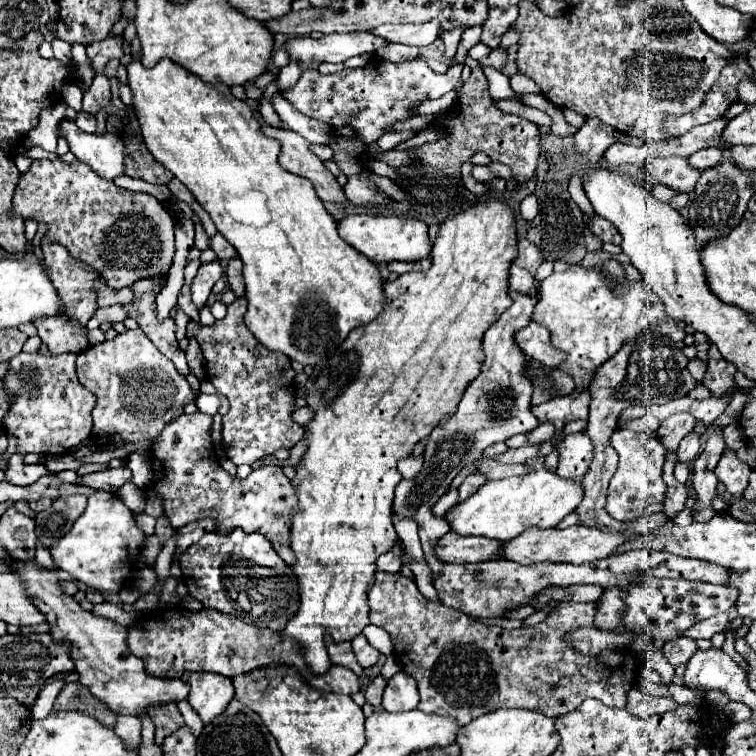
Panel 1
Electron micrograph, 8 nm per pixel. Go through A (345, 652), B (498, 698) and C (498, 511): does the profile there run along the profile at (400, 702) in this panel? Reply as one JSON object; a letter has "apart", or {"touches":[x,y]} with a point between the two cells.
{"A":"apart","B":{"touches":[416,685]},"C":"apart"}

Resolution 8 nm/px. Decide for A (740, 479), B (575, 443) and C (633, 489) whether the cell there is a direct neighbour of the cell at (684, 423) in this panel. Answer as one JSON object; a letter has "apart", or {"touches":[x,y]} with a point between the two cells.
{"A":"apart","B":"apart","C":{"touches":[662,441]}}

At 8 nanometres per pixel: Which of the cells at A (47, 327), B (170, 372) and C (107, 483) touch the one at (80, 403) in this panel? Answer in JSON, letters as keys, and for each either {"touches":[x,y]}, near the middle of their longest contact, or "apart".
{"A":{"touches":[65,352]},"B":{"touches":[87,390]},"C":"apart"}

